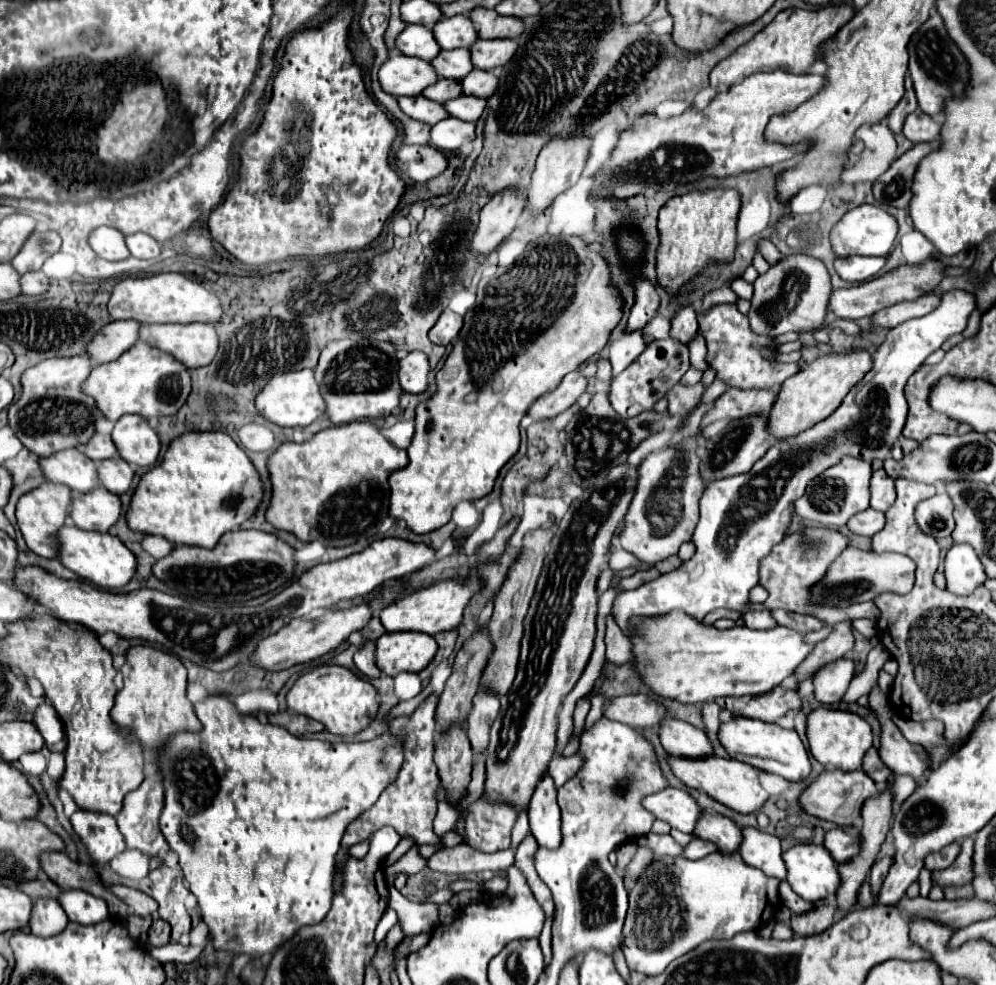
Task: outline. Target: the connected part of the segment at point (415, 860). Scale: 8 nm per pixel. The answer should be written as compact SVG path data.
M411 847L397 863L385 869L385 875L387 879L391 877L391 875L399 873L399 871L405 871L405 873L413 875L413 873L419 873L425 865L427 865L427 859L423 859L423 857L419 855L419 851L415 851L415 847Z

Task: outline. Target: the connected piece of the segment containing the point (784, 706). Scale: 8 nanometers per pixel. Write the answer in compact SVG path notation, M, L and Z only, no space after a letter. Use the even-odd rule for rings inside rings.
M775 687L763 695L743 695L743 697L717 697L715 703L733 715L761 719L767 723L775 723L785 715L787 709L799 709L801 699L795 689Z

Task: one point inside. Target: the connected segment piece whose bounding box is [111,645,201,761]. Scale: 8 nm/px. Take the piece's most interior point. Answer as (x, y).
(152, 704)

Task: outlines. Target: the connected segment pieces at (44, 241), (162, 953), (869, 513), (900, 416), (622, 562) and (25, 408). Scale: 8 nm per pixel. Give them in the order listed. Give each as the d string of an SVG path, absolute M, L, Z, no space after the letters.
M35 231L23 245L23 249L17 253L17 257L11 261L11 265L19 273L37 271L45 263L47 257L57 253L61 247L61 237L55 231Z
M165 945L165 947L157 947L157 949L149 949L149 955L153 959L159 959L161 963L169 963L169 961L179 961L179 963L191 963L193 959L197 959L201 955L203 947L201 945Z
M865 509L857 515L853 515L847 523L847 527L857 533L857 535L865 535L865 537L873 537L877 531L881 531L885 525L885 515L875 511L875 509Z
M953 289L953 291L943 293L941 303L933 313L919 317L919 319L909 319L909 321L893 327L887 333L887 339L883 341L883 345L873 353L871 371L847 393L841 407L837 407L837 411L831 417L827 417L825 421L799 433L797 437L777 441L765 453L765 457L753 465L751 471L709 483L707 489L703 491L703 497L701 497L701 519L699 519L695 533L693 533L693 541L697 545L695 555L689 561L685 561L683 567L679 567L677 571L667 573L667 575L659 575L657 579L643 583L637 589L623 591L613 603L613 617L615 617L617 625L625 631L627 621L635 615L661 615L671 609L685 609L689 615L703 619L709 611L713 611L717 607L725 607L725 609L741 611L743 621L749 629L777 627L777 621L773 619L771 611L767 611L767 609L765 611L749 611L749 609L745 609L745 603L749 603L749 589L759 583L759 559L765 557L771 551L771 547L777 545L785 537L785 531L787 531L787 527L791 523L791 515L793 515L793 501L805 493L805 487L811 479L815 479L827 467L835 465L843 455L853 455L853 457L859 457L865 461L885 459L889 455L893 443L901 437L905 417L907 417L907 401L903 395L903 387L905 387L907 379L915 373L915 369L919 369L923 365L923 361L931 353L941 349L941 345L949 337L965 331L967 319L975 309L977 309L977 299L973 293L967 293L961 289Z
M619 549L610 555L609 567L613 572L618 572L627 568L635 568L637 571L644 571L649 570L651 565L639 561L633 554L624 549Z
M87 357L47 359L27 369L21 377L21 397L9 407L9 427L19 441L39 457L49 457L61 449L87 443L95 433L95 421L101 417L95 401L81 391L81 383L89 377L91 363Z

